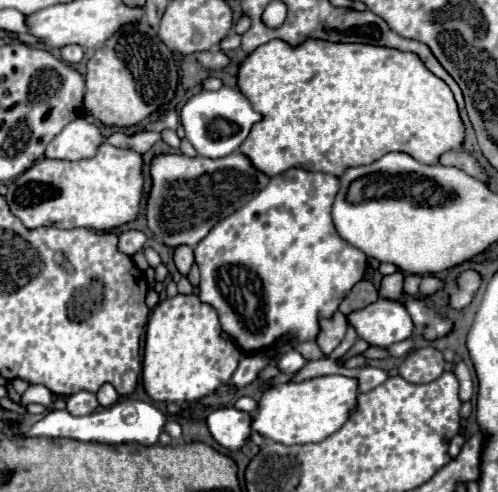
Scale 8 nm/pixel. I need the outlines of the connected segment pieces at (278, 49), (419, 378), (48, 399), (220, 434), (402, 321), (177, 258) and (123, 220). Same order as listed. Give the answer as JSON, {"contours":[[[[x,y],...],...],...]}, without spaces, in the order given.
{"contours":[[[[272,39],[244,59],[238,71],[238,85],[256,111],[264,115],[240,151],[268,177],[292,167],[324,171],[340,177],[344,167],[368,165],[388,151],[404,151],[416,161],[436,165],[446,151],[460,149],[464,143],[464,123],[450,87],[436,77],[414,53],[364,43],[320,43],[308,39],[300,47],[288,47]]],[[[434,347],[410,351],[398,367],[400,377],[404,377],[408,383],[432,383],[442,375],[442,371],[444,357]]],[[[30,385],[26,389],[26,393],[22,395],[22,405],[30,405],[30,403],[38,403],[38,405],[44,405],[50,408],[54,401],[54,395],[42,385]]],[[[232,405],[218,407],[208,415],[212,437],[228,451],[240,451],[252,435],[252,415]]],[[[380,299],[362,311],[348,315],[358,337],[376,347],[388,347],[414,335],[414,323],[402,301]]],[[[178,245],[174,249],[174,263],[176,263],[176,267],[178,267],[178,271],[182,275],[188,275],[188,271],[190,271],[190,267],[194,263],[194,251],[192,251],[192,247]]],[[[102,143],[94,157],[82,161],[42,159],[34,163],[8,183],[6,201],[10,211],[30,229],[50,225],[62,229],[86,227],[108,233],[138,217],[144,189],[142,165],[142,153]]]]}

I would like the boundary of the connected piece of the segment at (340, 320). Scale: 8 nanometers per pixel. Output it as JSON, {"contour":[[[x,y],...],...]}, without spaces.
{"contour":[[[338,311],[338,313],[334,313],[332,319],[320,321],[320,327],[322,327],[322,331],[320,331],[316,343],[324,351],[324,355],[330,355],[340,345],[340,341],[344,339],[344,333],[346,333],[346,317]]]}

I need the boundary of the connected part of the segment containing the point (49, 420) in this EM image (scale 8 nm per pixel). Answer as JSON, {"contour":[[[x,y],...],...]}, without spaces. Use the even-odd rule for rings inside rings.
{"contour":[[[118,401],[106,409],[98,409],[90,415],[70,415],[66,409],[56,411],[50,409],[46,417],[30,425],[26,431],[14,433],[14,437],[66,437],[66,439],[76,439],[76,441],[94,441],[94,443],[140,443],[140,445],[154,445],[158,441],[158,435],[162,433],[162,427],[168,419],[164,413],[160,413],[156,407],[144,401]]]}

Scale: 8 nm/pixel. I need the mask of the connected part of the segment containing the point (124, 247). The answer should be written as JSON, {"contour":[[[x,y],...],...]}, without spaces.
{"contour":[[[124,231],[118,237],[118,251],[132,257],[140,249],[144,249],[144,243],[146,243],[146,235],[142,231]]]}

